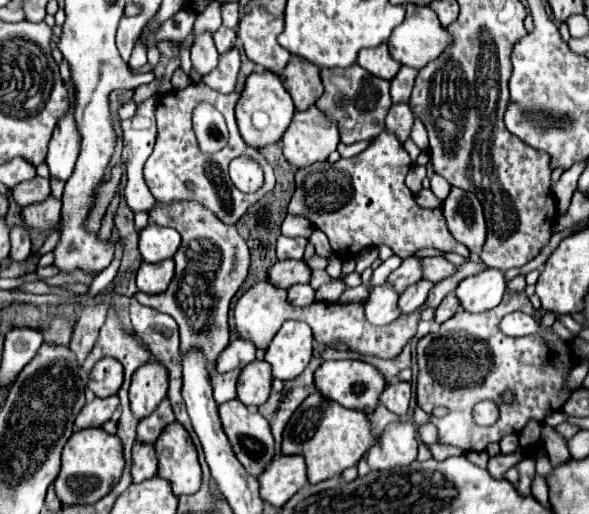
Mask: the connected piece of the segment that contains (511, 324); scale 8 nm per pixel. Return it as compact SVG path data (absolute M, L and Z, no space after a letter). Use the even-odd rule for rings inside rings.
M513 312L513 314L507 314L499 322L499 330L505 336L509 336L509 334L535 334L535 332L539 332L539 326L531 316L523 314L523 312Z

